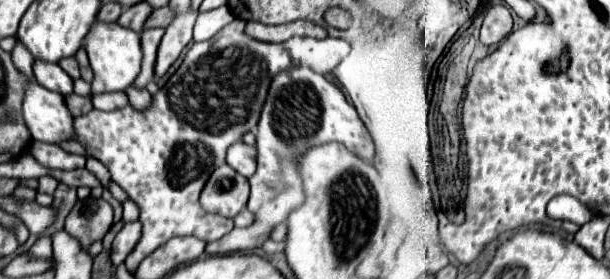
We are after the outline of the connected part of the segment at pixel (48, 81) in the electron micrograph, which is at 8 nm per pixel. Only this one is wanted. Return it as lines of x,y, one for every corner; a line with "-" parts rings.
35,60
33,74
35,74
35,80
47,90
55,90
63,96
73,92
73,80
57,64
47,64
45,60

